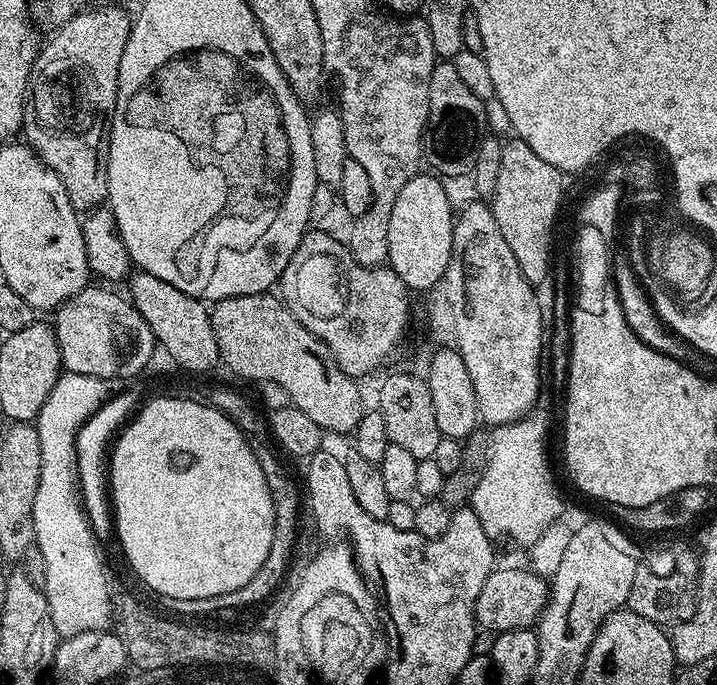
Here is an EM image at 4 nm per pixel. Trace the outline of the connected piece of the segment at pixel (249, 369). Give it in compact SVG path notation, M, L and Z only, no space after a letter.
M266 291L217 300L211 305L210 315L223 367L228 367L234 375L241 376L244 380L278 382L278 386L286 390L294 407L302 410L302 414L306 414L313 422L318 422L325 433L355 433L358 422L366 411L364 400L360 397L360 388L356 385L359 383L340 369L334 354L330 354L328 347L317 336L310 334L310 330L306 330L306 326L302 326L302 322L298 322L294 314L290 314L279 295Z

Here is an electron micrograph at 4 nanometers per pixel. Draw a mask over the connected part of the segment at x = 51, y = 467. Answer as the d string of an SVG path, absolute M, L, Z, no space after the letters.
M64 372L50 390L50 398L42 402L42 410L36 415L35 425L40 443L40 473L34 494L35 547L42 550L42 562L46 562L46 578L43 582L48 602L54 596L74 596L56 604L50 614L61 637L96 632L96 620L104 620L104 580L100 566L105 557L100 554L98 537L88 523L88 513L80 495L80 475L76 465L76 435L78 430L103 404L110 399L109 381L94 378L90 374Z

